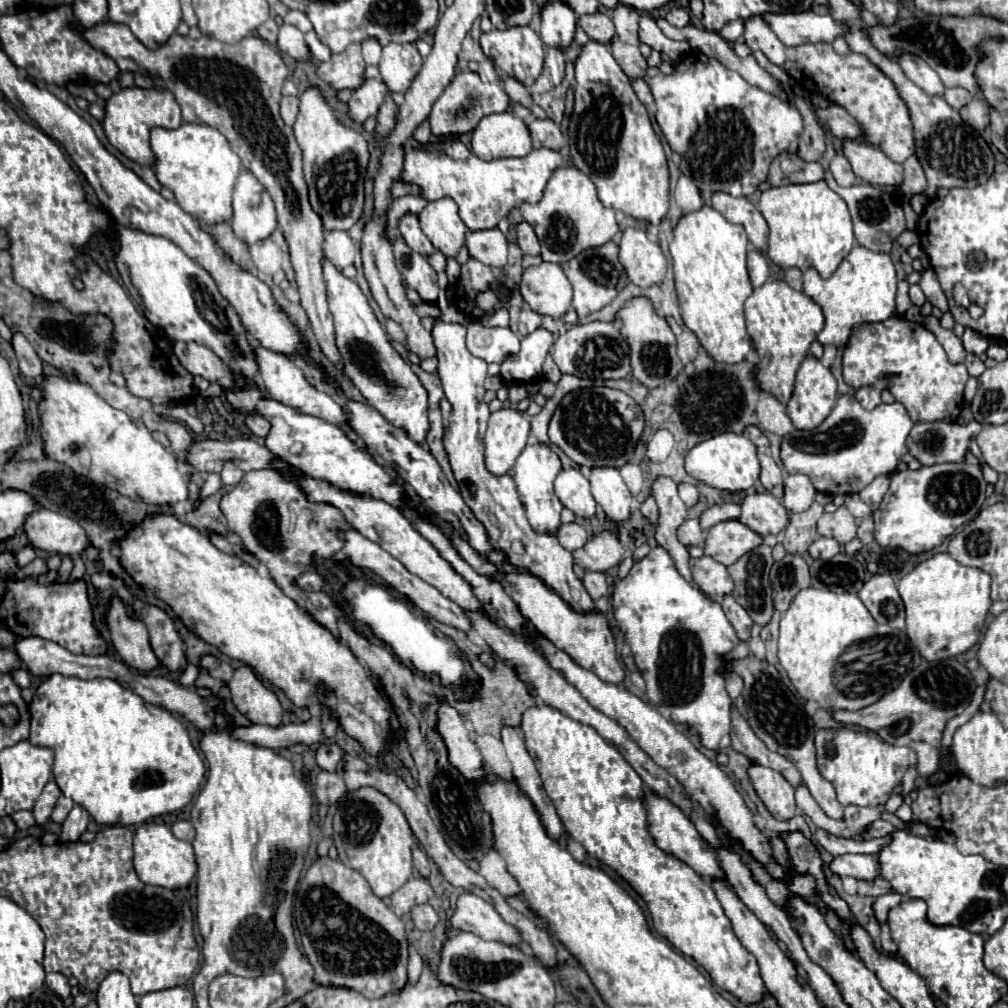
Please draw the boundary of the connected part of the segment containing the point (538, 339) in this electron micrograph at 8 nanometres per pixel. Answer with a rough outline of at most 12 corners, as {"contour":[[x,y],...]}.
{"contour":[[536,329],[502,365],[506,383],[540,381],[554,337]]}

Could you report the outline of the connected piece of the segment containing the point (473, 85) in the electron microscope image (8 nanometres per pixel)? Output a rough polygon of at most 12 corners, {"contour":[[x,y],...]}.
{"contour":[[460,71],[430,111],[436,137],[510,111],[500,83]]}

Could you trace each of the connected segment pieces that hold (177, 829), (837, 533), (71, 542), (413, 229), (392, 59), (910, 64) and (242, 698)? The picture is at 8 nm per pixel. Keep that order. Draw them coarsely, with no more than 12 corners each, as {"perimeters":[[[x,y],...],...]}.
{"perimeters":[[[176,821],[172,833],[182,841],[194,841],[190,821]],[[846,507],[818,519],[818,535],[840,545],[856,537],[854,515]],[[38,509],[26,523],[28,541],[46,553],[70,555],[69,581],[86,571],[84,529],[70,517]],[[414,215],[400,219],[400,233],[412,251],[436,251]],[[388,43],[380,73],[394,93],[406,93],[422,67],[414,43]],[[902,55],[898,65],[928,95],[944,95],[940,77],[924,59]],[[250,667],[228,683],[236,709],[252,723],[278,727],[282,705]]]}

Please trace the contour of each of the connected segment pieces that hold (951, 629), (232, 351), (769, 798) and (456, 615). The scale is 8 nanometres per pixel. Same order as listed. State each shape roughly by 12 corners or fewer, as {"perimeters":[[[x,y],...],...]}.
{"perimeters":[[[936,553],[898,591],[926,661],[978,643],[988,573]],[[116,227],[116,267],[172,341],[258,373],[212,275],[166,237]],[[752,765],[748,777],[774,819],[796,815],[794,787],[778,771]],[[356,529],[342,553],[432,619],[464,633],[466,613]]]}

